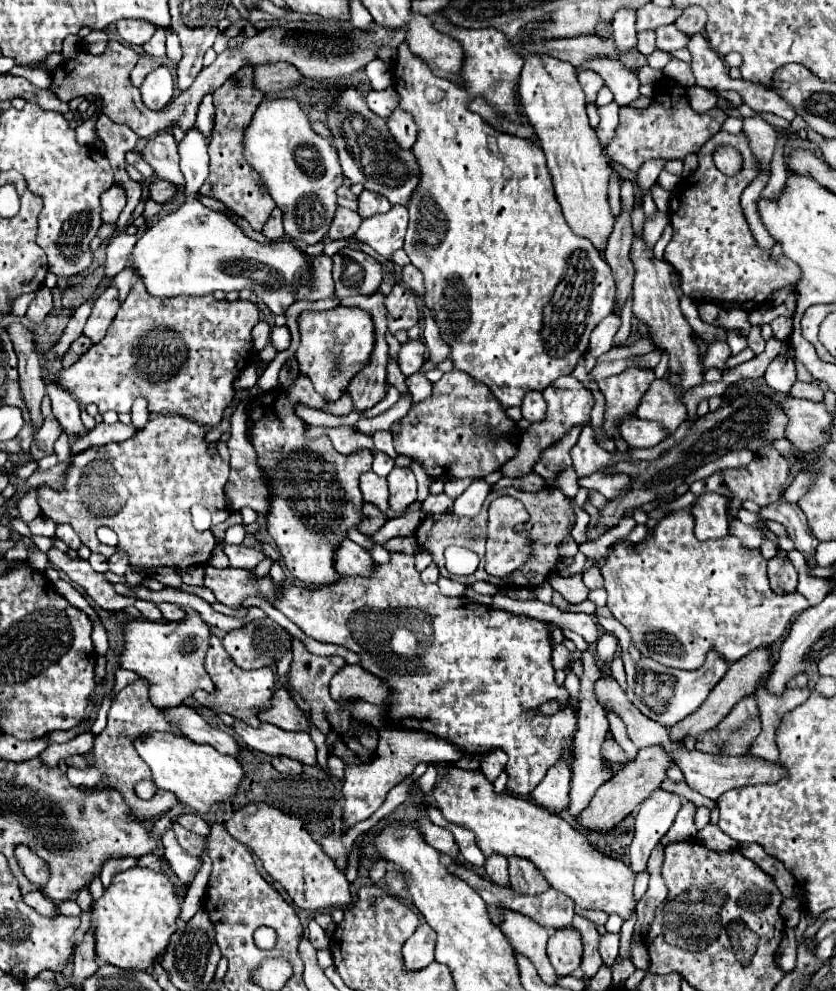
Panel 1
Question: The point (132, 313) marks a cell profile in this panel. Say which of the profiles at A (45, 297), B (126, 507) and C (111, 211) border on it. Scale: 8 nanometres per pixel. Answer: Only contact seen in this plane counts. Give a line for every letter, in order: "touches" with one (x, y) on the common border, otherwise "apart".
A: apart
B: touches (182, 416)
C: apart

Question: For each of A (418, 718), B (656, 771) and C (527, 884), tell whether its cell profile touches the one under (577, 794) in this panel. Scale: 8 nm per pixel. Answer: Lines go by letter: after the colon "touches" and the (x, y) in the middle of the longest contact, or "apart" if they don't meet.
A: touches (574, 731)
B: touches (596, 791)
C: apart

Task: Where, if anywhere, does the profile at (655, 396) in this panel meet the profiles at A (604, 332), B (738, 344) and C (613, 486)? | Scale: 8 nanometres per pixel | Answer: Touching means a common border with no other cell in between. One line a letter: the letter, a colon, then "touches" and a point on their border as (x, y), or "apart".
A: apart
B: apart
C: apart

